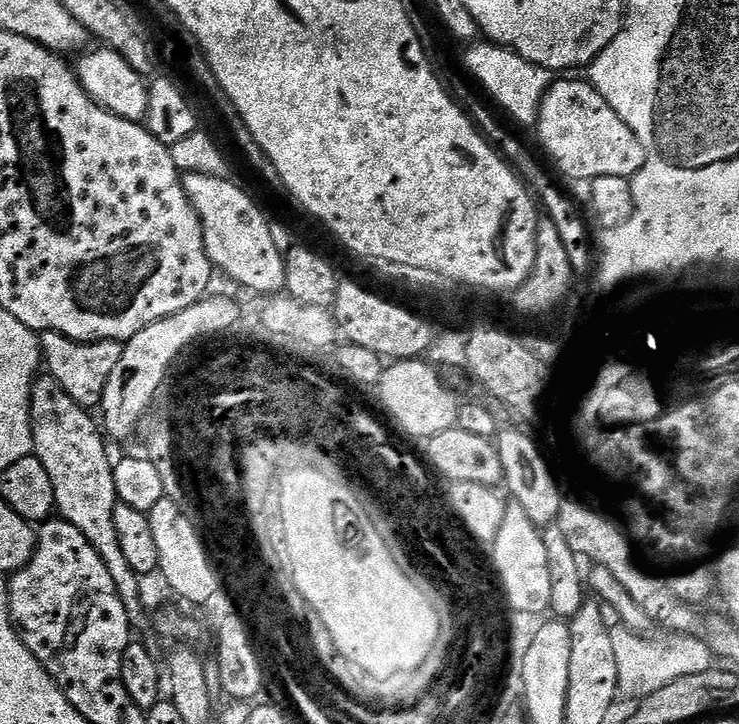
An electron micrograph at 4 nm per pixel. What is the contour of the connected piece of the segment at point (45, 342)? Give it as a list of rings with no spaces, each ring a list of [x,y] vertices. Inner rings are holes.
[[[42,332],[39,338],[47,375],[54,377],[79,408],[95,409],[106,390],[106,382],[110,382],[110,374],[114,374],[114,366],[118,366],[118,358],[122,358],[124,344],[118,340],[71,340],[61,332]]]

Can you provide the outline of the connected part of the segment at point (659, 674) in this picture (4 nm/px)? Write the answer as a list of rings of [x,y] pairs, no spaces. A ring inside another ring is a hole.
[[[612,632],[614,662],[618,666],[619,691],[628,696],[643,698],[678,682],[683,676],[693,676],[709,671],[714,657],[706,645],[696,638],[673,635],[669,644],[660,640],[639,640],[632,632]]]

